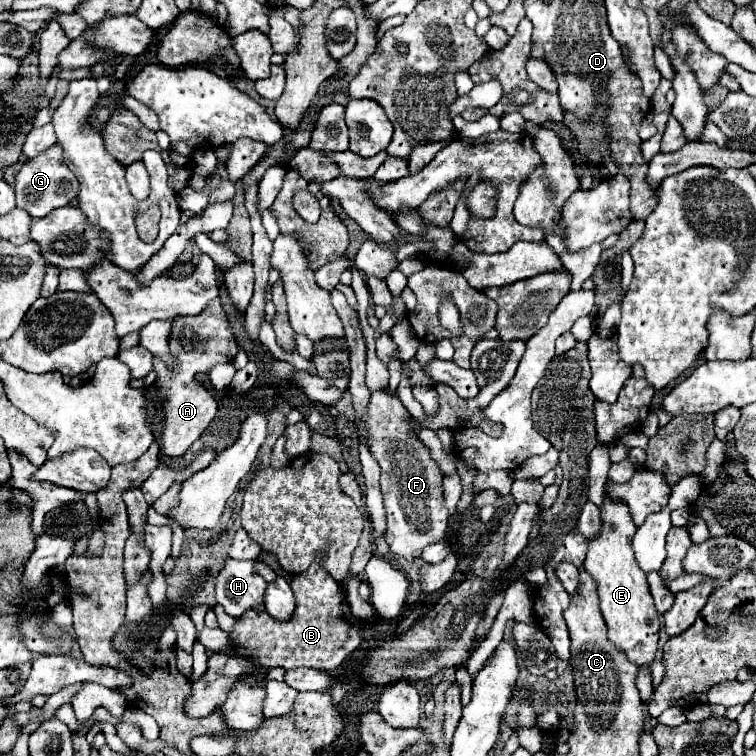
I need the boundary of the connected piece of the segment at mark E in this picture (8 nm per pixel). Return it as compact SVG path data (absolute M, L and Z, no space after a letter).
M604 495L604 503L600 507L602 527L600 533L588 541L588 553L584 559L584 569L598 585L600 609L602 617L608 625L608 637L614 645L618 645L632 663L648 665L656 657L658 649L658 613L654 609L654 599L648 591L646 573L640 569L634 549L632 537L636 533L636 525L630 517L630 509L624 501L614 501Z

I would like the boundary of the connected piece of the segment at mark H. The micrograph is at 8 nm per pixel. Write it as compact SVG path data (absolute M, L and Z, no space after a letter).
M228 557L216 577L216 601L228 615L240 617L252 607L264 607L264 585L266 581L256 573L252 561Z

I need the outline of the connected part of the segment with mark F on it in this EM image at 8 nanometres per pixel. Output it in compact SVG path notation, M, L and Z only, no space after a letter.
M374 391L366 423L370 429L368 447L382 469L380 489L384 495L388 523L386 543L392 553L412 561L414 557L420 557L426 545L436 543L446 535L450 515L444 507L442 495L444 475L440 465L432 459L430 449L416 437L416 433L412 433L410 413L398 397L388 395L386 391Z

